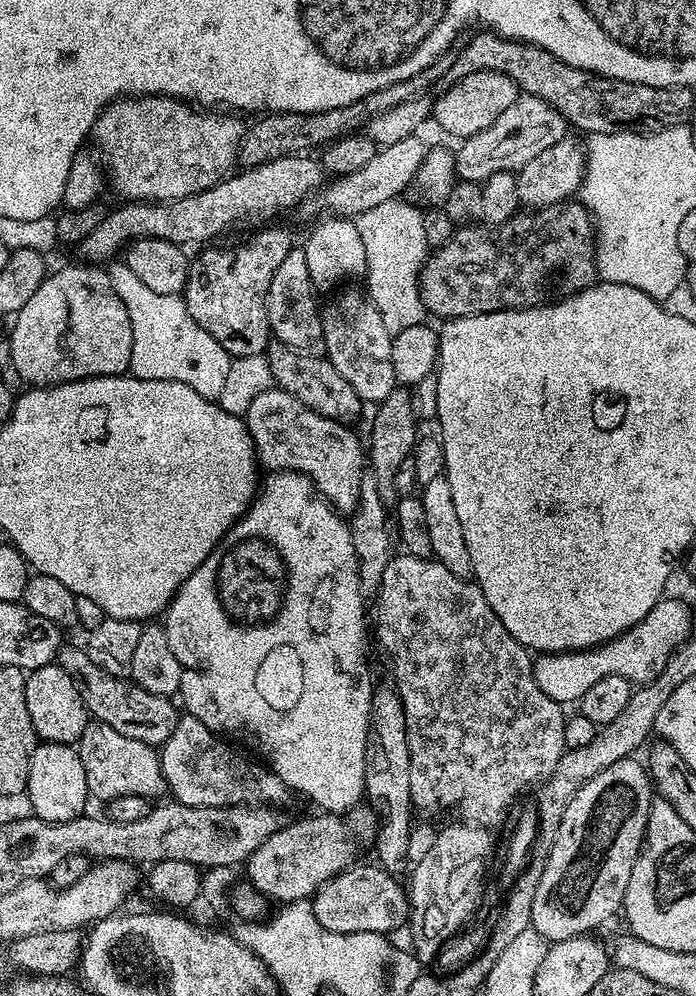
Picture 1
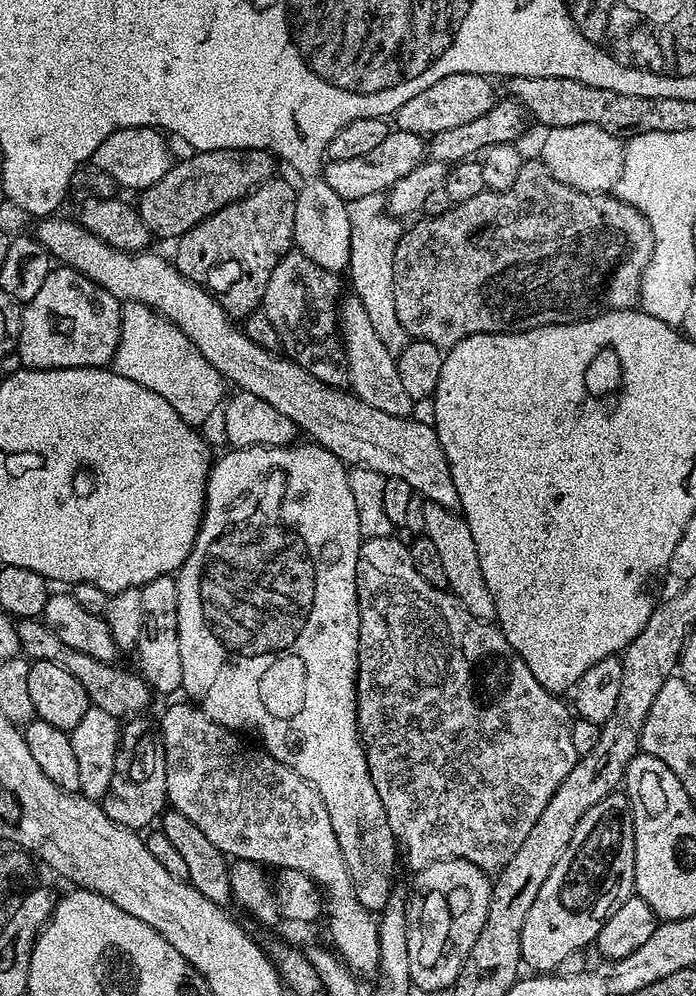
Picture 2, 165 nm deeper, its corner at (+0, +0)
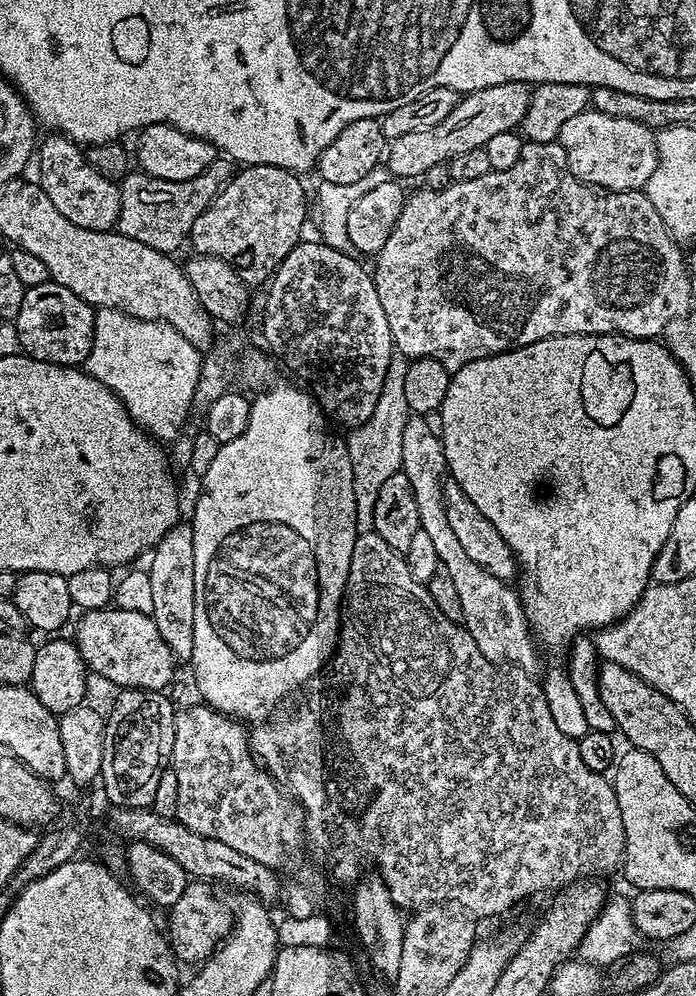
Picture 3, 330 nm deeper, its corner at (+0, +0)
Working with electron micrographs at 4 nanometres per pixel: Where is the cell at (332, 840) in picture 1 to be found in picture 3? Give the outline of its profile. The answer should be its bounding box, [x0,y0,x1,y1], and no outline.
[166,879,234,965]

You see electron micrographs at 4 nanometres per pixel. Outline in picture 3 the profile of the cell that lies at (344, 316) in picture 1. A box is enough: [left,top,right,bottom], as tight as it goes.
[401,415,538,670]

